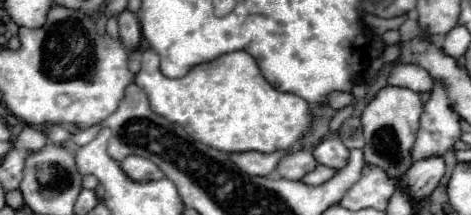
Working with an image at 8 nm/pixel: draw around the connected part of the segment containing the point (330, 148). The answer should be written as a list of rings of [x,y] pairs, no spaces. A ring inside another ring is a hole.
[[[331,136],[331,138],[325,138],[325,140],[313,150],[313,156],[317,158],[319,164],[333,166],[333,168],[341,170],[341,168],[347,164],[349,150],[347,150],[345,144],[339,140],[339,136]]]

